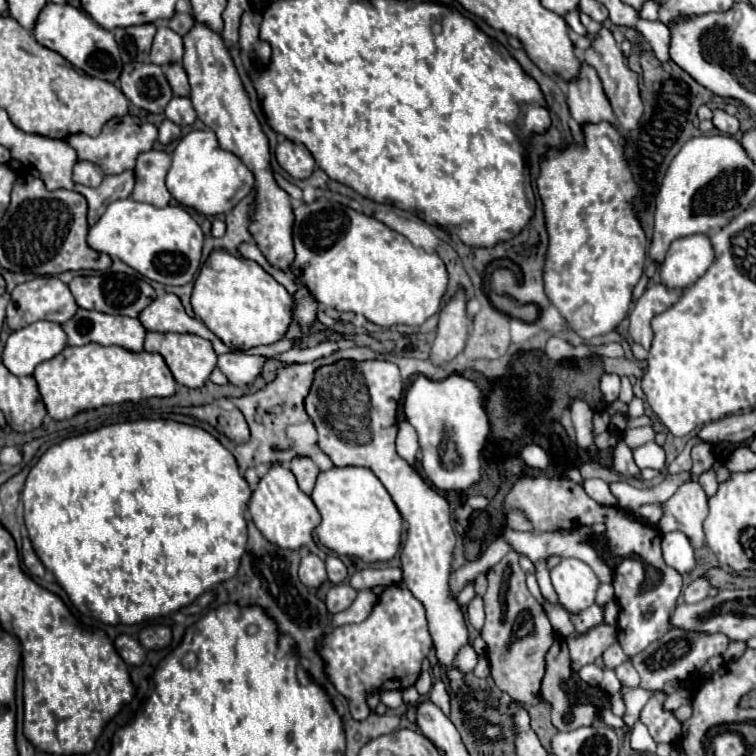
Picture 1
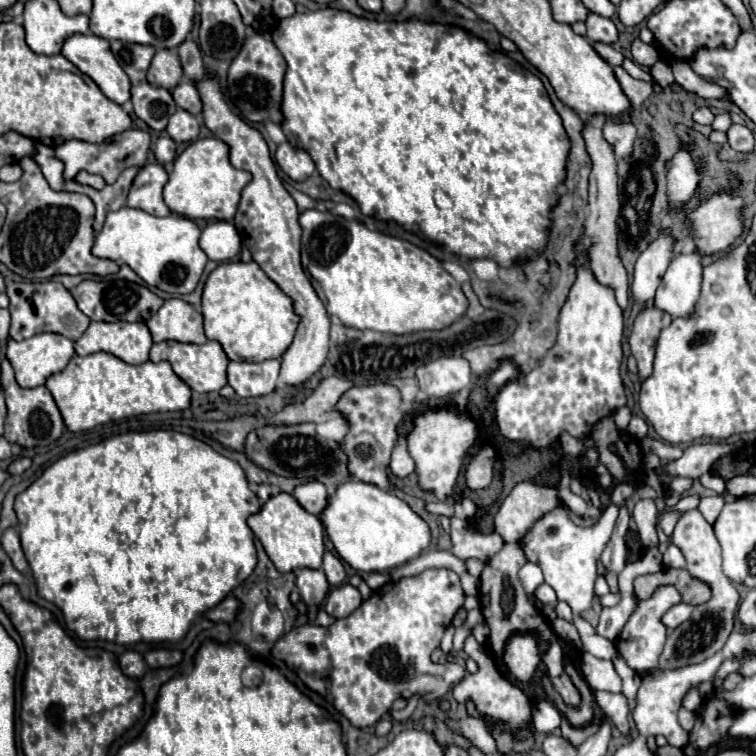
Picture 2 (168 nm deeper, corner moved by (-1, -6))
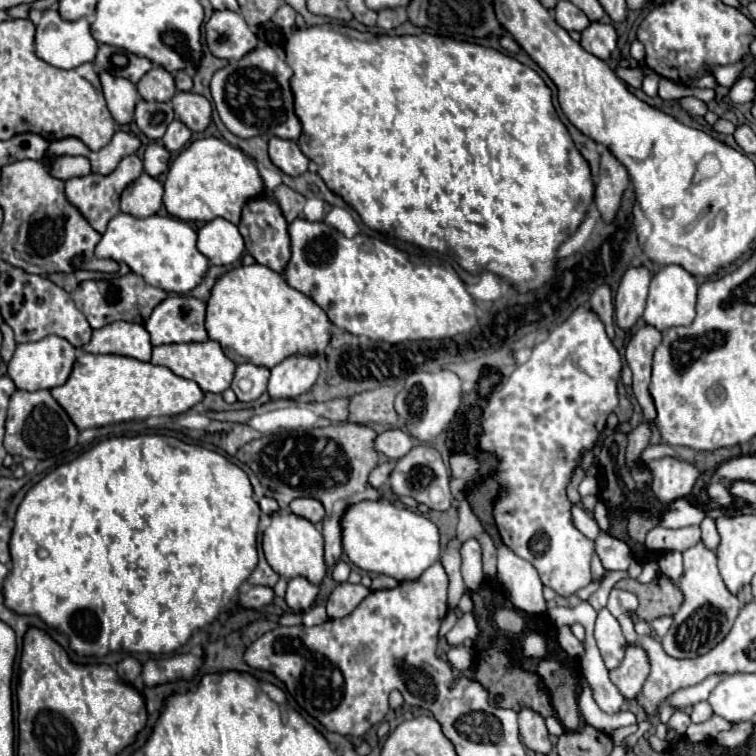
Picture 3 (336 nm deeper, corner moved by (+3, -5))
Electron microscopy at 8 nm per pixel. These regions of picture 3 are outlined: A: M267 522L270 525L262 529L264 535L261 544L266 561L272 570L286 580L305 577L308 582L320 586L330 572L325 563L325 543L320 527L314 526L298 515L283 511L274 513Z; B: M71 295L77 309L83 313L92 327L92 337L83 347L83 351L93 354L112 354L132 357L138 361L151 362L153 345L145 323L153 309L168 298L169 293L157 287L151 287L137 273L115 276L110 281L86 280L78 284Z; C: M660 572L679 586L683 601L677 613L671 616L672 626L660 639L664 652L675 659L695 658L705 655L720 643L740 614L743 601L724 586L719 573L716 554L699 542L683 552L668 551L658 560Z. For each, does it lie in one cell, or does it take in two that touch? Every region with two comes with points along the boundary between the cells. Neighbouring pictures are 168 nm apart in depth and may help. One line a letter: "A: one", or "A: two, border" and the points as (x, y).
A: one
B: two, border (144, 326), (138, 322), (114, 320), (93, 330)
C: two, border (682, 552), (682, 571), (677, 584)

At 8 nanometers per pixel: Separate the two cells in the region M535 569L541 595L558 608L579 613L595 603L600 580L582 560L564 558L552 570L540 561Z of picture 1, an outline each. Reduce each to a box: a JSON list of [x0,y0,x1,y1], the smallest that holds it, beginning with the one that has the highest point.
[[550,558,600,613],[535,561,564,609]]

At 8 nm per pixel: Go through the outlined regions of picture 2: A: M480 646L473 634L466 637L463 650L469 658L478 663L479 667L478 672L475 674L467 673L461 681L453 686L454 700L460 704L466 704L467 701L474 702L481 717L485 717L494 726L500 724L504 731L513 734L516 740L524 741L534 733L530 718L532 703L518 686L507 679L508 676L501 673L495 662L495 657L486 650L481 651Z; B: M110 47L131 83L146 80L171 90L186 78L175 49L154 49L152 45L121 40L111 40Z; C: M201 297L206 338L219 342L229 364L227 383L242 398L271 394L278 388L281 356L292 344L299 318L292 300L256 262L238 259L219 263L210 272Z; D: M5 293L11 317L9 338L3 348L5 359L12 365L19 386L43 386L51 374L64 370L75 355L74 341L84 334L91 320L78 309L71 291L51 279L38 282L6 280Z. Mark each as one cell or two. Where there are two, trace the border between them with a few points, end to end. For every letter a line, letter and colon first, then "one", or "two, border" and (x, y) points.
A: one
B: two, border (157, 49), (153, 53), (147, 67), (146, 79)
C: two, border (280, 359), (270, 358), (261, 361), (239, 359), (229, 361)
D: two, border (9, 338), (19, 340), (30, 337), (38, 332), (51, 331), (66, 336), (73, 341)

